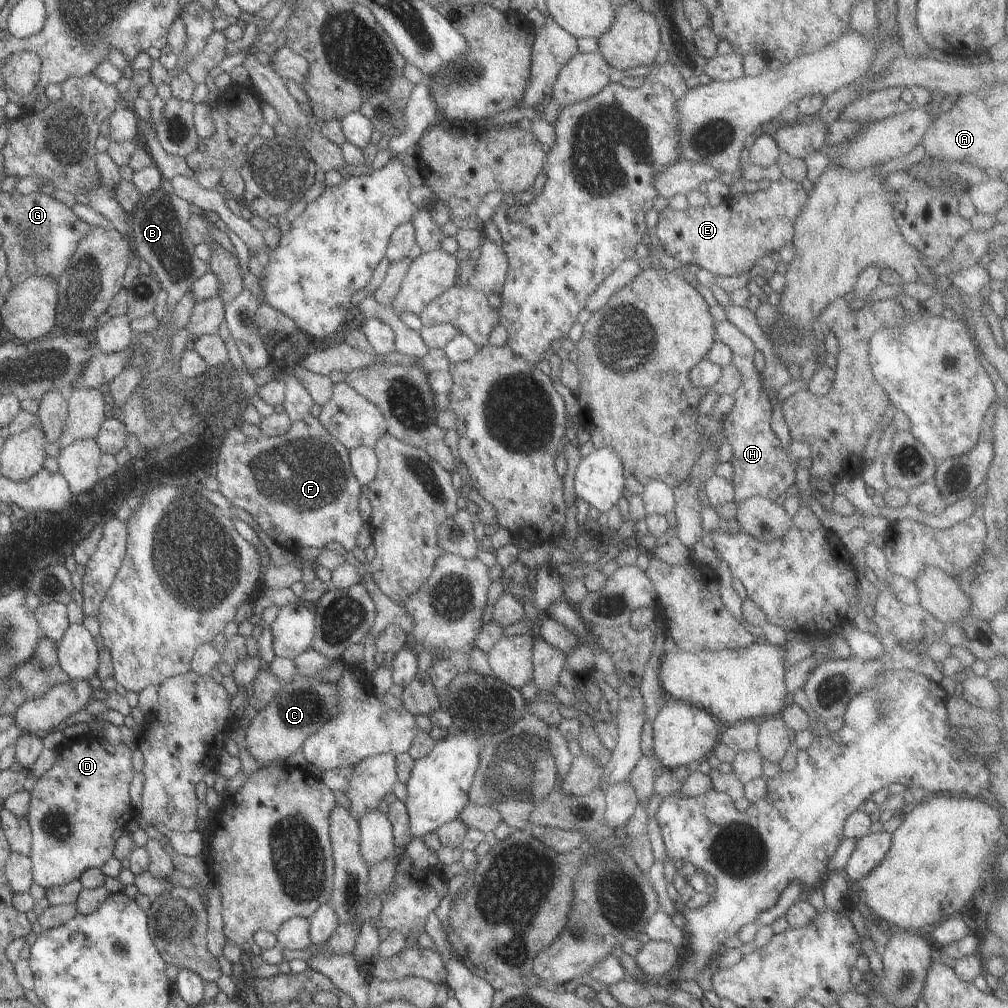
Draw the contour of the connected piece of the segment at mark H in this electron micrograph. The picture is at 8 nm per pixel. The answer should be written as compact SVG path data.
M729 320L714 326L714 340L729 347L732 357L730 363L741 375L739 386L733 391L733 408L722 420L724 442L731 446L731 458L728 460L732 468L731 484L734 501L741 501L750 496L762 496L774 501L777 496L785 493L795 478L795 464L787 457L785 450L779 445L769 427L771 404L767 394L763 392L760 375L753 367L753 356L756 351L754 344L746 334L739 332Z

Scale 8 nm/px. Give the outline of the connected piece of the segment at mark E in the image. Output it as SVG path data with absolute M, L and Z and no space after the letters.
M783 175L771 181L765 190L741 192L717 204L686 207L676 211L667 206L658 212L655 236L663 253L681 265L697 264L707 272L719 276L737 276L748 271L762 256L778 251L793 238L793 222L807 200L801 183L787 180Z

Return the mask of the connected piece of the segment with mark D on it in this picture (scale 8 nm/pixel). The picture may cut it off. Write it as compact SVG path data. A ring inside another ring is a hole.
M93 737L79 738L63 743L56 753L53 766L35 780L24 816L31 832L28 857L32 881L44 889L78 879L84 870L100 867L109 860L114 849L113 832L124 830L135 812L128 797L128 786L134 773L130 760L132 752L123 743L106 749Z

